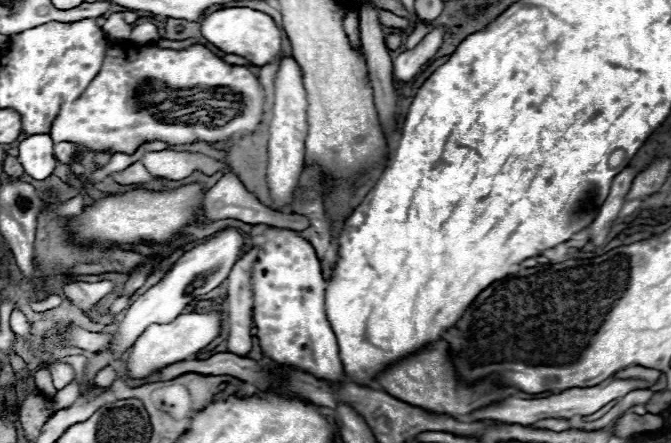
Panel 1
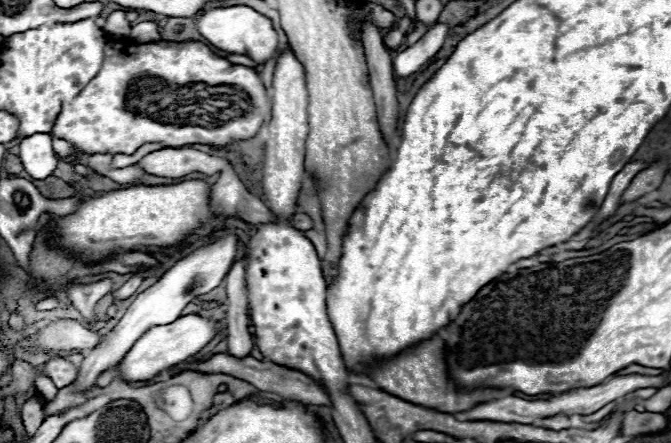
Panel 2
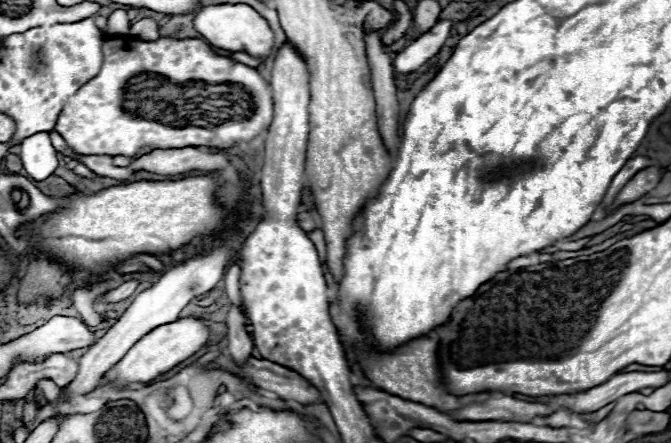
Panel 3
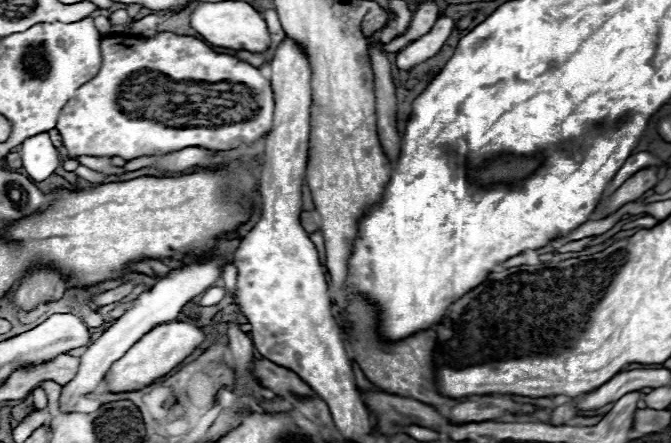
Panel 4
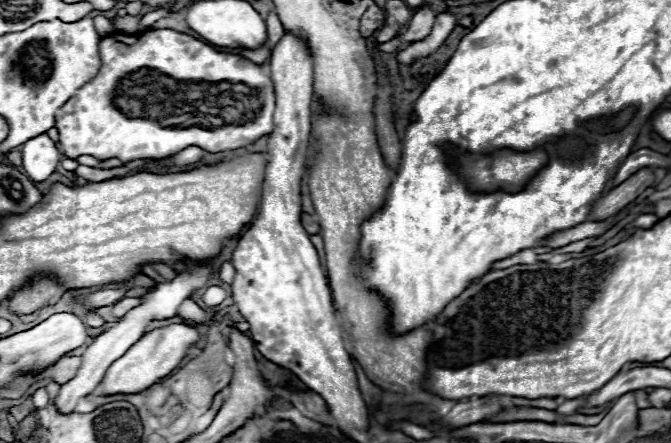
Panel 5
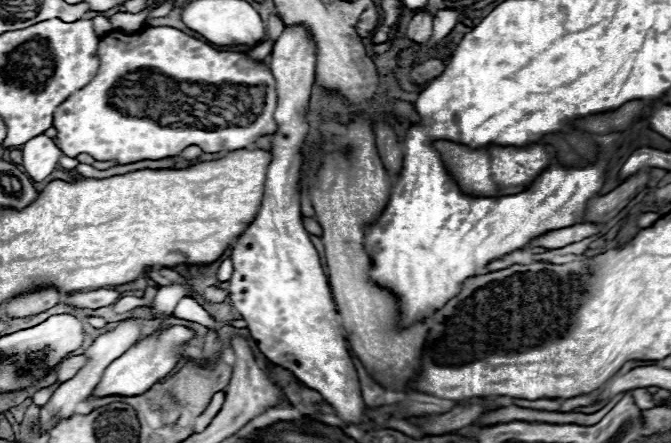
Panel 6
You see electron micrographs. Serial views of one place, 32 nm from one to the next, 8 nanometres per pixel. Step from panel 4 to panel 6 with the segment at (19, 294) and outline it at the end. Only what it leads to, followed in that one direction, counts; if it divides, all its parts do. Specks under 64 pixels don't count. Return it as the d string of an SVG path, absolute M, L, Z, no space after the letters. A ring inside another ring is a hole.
M44 288L36 290L30 294L22 294L6 304L6 314L8 318L26 318L26 316L36 316L46 312L48 308L56 306L59 302L64 302L68 298L64 293L54 290L54 288Z

